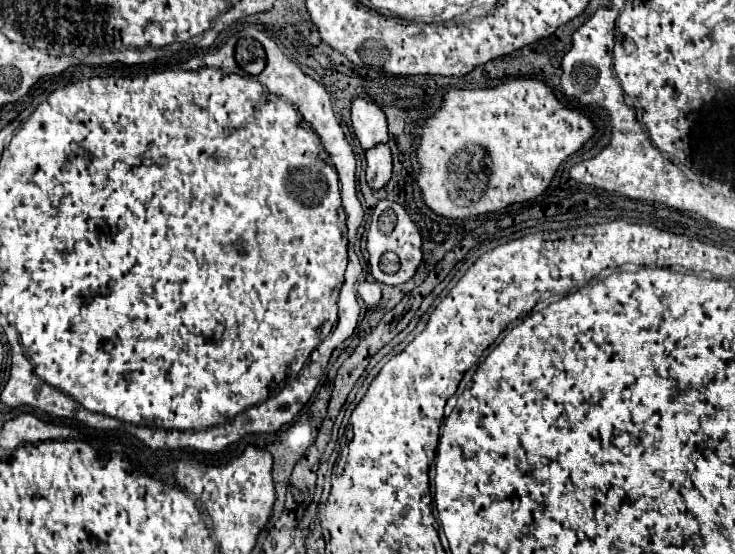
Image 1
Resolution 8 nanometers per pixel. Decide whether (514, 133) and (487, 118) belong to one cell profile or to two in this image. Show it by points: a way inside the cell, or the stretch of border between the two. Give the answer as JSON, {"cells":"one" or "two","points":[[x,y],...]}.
{"cells":"one","points":[[500,123]]}

